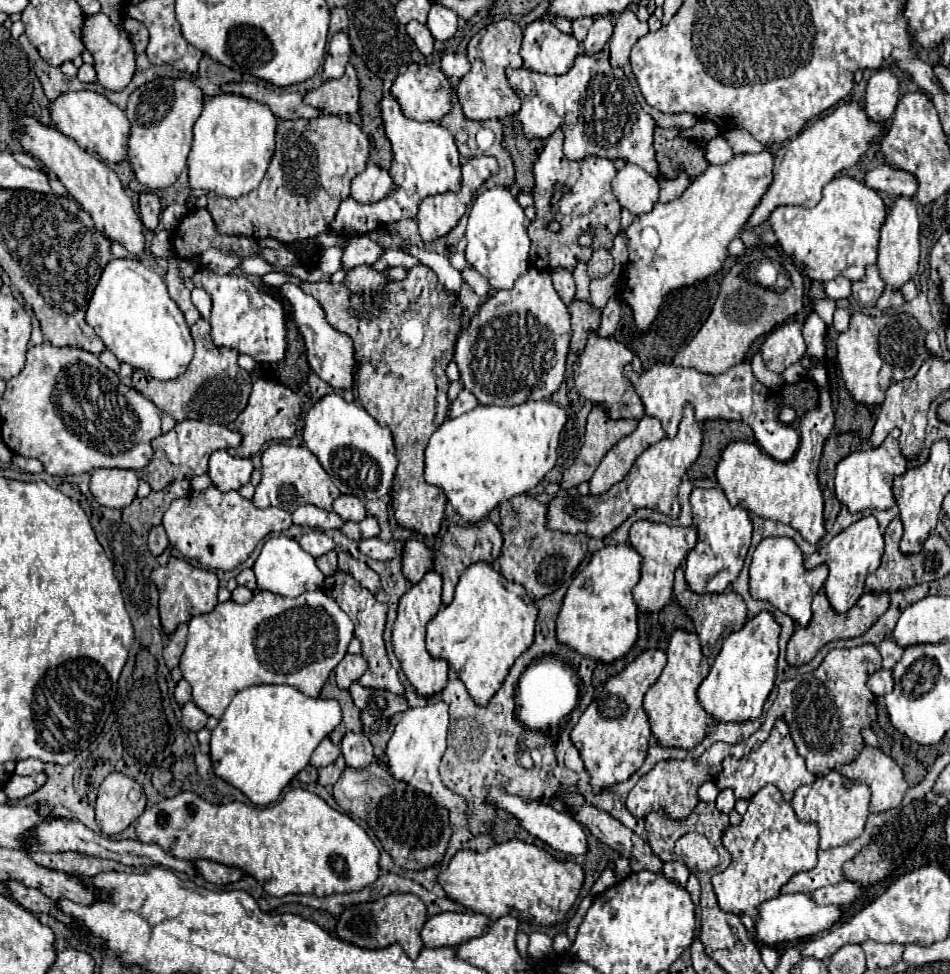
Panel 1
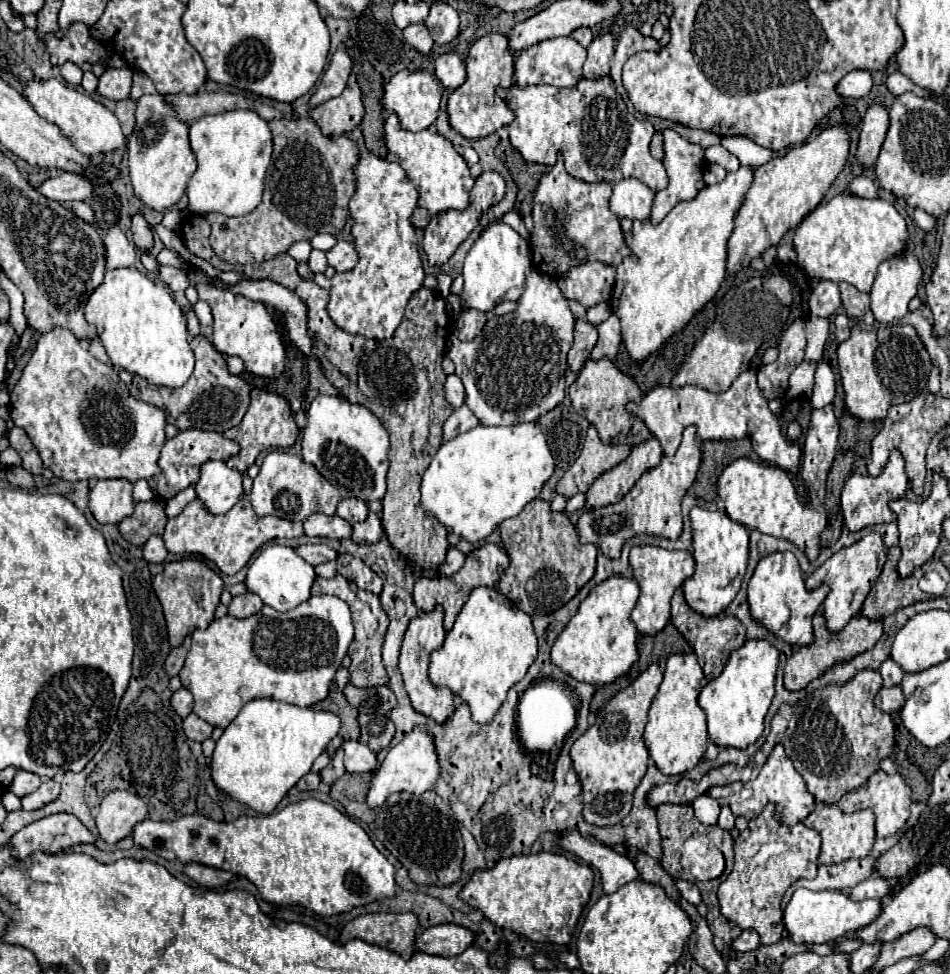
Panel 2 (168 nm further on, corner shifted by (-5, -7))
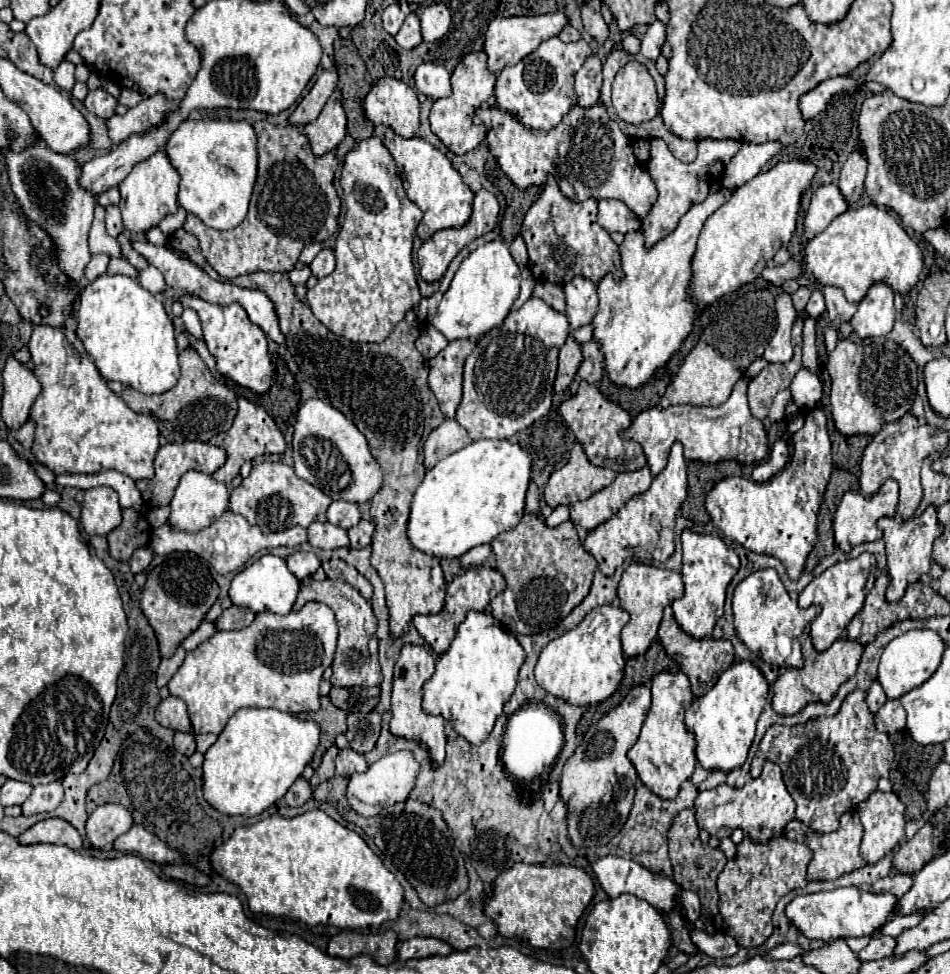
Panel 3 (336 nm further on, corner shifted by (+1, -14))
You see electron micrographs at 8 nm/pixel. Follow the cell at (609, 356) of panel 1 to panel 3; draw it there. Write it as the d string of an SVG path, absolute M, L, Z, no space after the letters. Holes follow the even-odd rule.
M582 382L576 394L560 404L560 414L566 420L566 424L574 430L576 440L582 444L588 460L594 466L606 466L616 472L628 472L646 466L646 456L642 446L634 440L624 440L620 436L620 432L626 430L632 422L630 414L624 408L620 408L616 402L608 400L594 384L588 386L586 382Z

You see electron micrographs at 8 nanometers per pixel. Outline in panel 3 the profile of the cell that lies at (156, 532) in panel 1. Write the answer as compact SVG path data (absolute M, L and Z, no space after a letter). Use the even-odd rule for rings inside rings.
M148 546L138 548L138 550L132 554L132 558L130 558L130 568L132 568L132 572L134 572L134 574L144 572L144 570L148 568L148 564L152 562L152 556L154 556L154 552L152 552Z

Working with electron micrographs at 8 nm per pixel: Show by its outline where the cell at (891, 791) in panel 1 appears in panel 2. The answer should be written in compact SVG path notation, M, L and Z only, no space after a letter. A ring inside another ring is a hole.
M878 771L878 773L874 773L868 779L868 783L864 787L846 793L840 799L838 807L844 813L846 811L858 811L858 809L870 809L870 811L874 811L874 815L876 815L876 837L882 839L882 837L896 835L904 827L904 823L910 817L910 803L912 803L912 791L906 785L906 781L898 773L886 775L884 771Z

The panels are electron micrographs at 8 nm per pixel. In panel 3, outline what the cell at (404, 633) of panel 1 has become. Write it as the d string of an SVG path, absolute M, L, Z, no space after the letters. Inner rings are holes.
M404 644L400 658L394 666L394 684L392 684L392 720L390 720L390 732L402 738L412 738L420 744L424 744L430 750L430 756L442 764L444 762L444 748L446 748L446 734L444 724L446 720L442 716L432 716L422 710L422 684L432 676L434 672L436 654L426 646L416 644Z

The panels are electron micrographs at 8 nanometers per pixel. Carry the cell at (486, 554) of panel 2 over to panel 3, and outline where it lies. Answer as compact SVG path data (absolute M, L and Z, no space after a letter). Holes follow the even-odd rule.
M476 566L476 568L468 568L466 572L462 572L460 576L456 576L448 588L446 588L446 602L444 602L444 608L442 612L438 614L418 614L414 616L414 626L416 630L420 632L420 636L426 640L426 644L430 644L430 648L436 652L436 654L442 654L448 650L456 630L458 630L458 624L464 620L466 612L468 610L484 610L490 602L490 598L494 594L498 594L500 590L504 590L506 582L502 578L502 574L496 570L496 568L486 568L486 566Z

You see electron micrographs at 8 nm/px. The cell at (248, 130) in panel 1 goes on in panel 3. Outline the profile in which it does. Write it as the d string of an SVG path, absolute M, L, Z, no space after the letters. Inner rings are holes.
M188 118L168 138L166 154L180 172L178 204L186 212L216 230L236 228L246 218L258 166L256 132L250 122Z

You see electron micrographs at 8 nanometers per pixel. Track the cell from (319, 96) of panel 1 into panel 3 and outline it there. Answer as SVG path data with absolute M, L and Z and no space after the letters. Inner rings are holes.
M334 90L320 116L306 124L302 132L308 136L312 152L322 156L334 150L346 136L346 114L342 108L342 92Z

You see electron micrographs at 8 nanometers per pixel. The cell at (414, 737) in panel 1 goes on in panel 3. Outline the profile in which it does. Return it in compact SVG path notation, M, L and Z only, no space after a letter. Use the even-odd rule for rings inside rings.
M410 750L386 754L384 758L374 762L366 772L350 776L350 784L346 790L348 802L360 816L376 816L382 808L394 806L396 802L404 802L408 798L408 794L414 788L418 770L420 770L420 764L416 762L416 758Z

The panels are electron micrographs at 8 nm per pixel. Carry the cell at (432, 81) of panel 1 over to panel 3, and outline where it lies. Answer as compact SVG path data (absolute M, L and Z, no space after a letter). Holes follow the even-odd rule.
M380 78L364 98L364 112L374 124L390 126L402 138L416 136L420 128L418 94L398 78Z

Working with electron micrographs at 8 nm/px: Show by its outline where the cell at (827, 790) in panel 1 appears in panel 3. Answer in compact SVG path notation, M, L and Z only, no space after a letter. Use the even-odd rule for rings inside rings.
M846 812L840 820L840 828L830 832L830 834L818 834L814 832L810 826L802 824L800 820L792 820L788 822L788 834L786 838L790 840L798 840L804 842L806 846L812 848L814 858L810 860L808 866L808 880L834 880L842 874L848 874L856 868L866 866L866 862L860 856L860 842L862 842L862 824L856 812Z

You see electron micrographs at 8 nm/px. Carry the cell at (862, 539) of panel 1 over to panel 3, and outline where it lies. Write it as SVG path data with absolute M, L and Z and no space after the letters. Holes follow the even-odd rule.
M862 552L856 558L836 562L834 566L826 568L820 576L816 576L800 592L800 602L798 602L800 608L808 608L810 604L822 606L822 612L814 618L812 630L810 630L814 648L818 652L830 648L838 638L842 638L850 620L862 610L862 604L864 604L864 598L866 598L866 584L868 584L868 578L870 578L872 572L876 572L876 558L870 552Z

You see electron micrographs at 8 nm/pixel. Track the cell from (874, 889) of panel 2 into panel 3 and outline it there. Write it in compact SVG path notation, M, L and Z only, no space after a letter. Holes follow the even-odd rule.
M894 872L894 876L886 876L886 878L878 880L878 882L874 882L872 888L870 888L870 892L874 892L874 894L890 892L896 898L902 898L910 890L910 886L912 886L912 878L910 876Z

